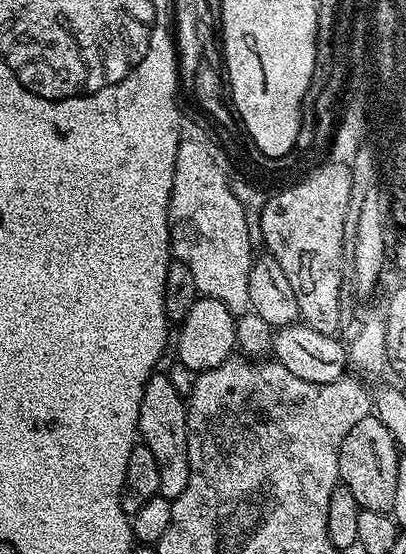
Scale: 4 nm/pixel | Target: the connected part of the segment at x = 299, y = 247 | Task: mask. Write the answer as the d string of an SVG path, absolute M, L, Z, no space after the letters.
M333 166L327 169L322 169L322 172L317 172L315 177L311 178L311 181L307 181L306 185L300 185L299 188L292 189L289 193L284 193L281 197L276 197L275 201L271 202L271 205L265 203L264 213L260 217L260 227L263 232L263 242L266 252L277 259L277 263L281 263L282 269L285 271L285 275L289 278L289 283L293 286L293 295L297 295L297 307L299 308L299 315L302 324L313 327L313 331L321 331L322 333L329 333L332 335L340 332L339 318L340 318L340 296L342 279L345 276L345 264L343 262L343 249L342 239L344 238L344 226L346 207L349 200L350 183L347 182L347 175L343 169L339 169L337 166Z

